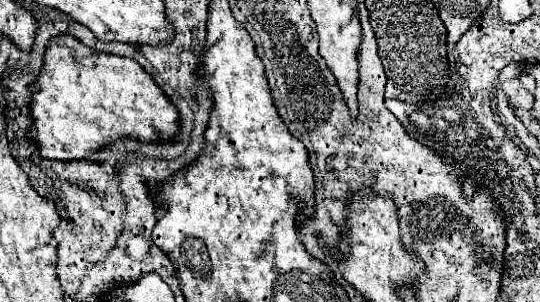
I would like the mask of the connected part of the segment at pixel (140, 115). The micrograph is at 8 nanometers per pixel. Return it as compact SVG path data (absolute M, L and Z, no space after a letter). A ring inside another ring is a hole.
M60 35L60 37L54 37L46 49L46 59L44 59L44 69L38 77L38 87L40 91L34 93L32 97L32 117L34 117L34 127L30 129L32 133L28 133L34 141L36 141L36 147L40 147L38 155L42 159L56 159L56 161L82 161L82 159L88 159L90 153L96 153L100 149L106 149L110 147L114 141L118 139L124 139L124 137L134 137L138 139L140 143L170 143L176 139L178 131L180 131L180 111L168 101L168 97L164 95L164 91L154 83L154 79L142 69L140 63L136 63L134 59L130 57L118 57L118 55L106 55L106 53L100 53L100 51L94 51L94 49L88 49L86 45L80 45L80 41L76 41L72 35Z

